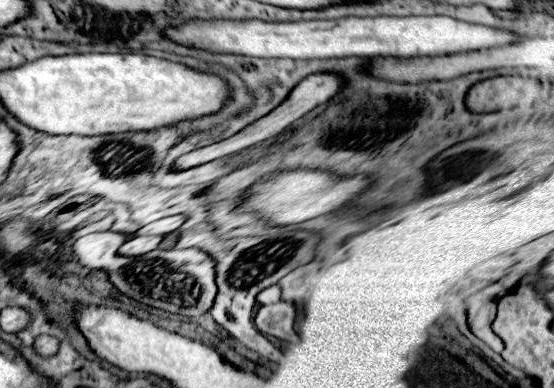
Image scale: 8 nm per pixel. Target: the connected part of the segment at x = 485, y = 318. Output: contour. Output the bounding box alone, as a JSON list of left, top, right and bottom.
[465,284,505,354]

